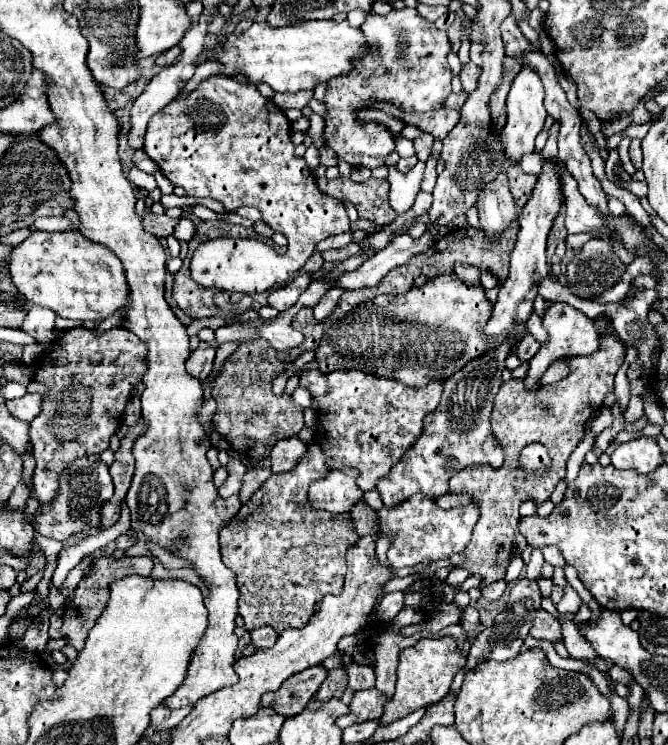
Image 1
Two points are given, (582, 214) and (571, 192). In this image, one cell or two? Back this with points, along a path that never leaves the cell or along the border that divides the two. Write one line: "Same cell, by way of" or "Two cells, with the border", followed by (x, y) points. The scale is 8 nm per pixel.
Same cell, by way of (576, 203)

